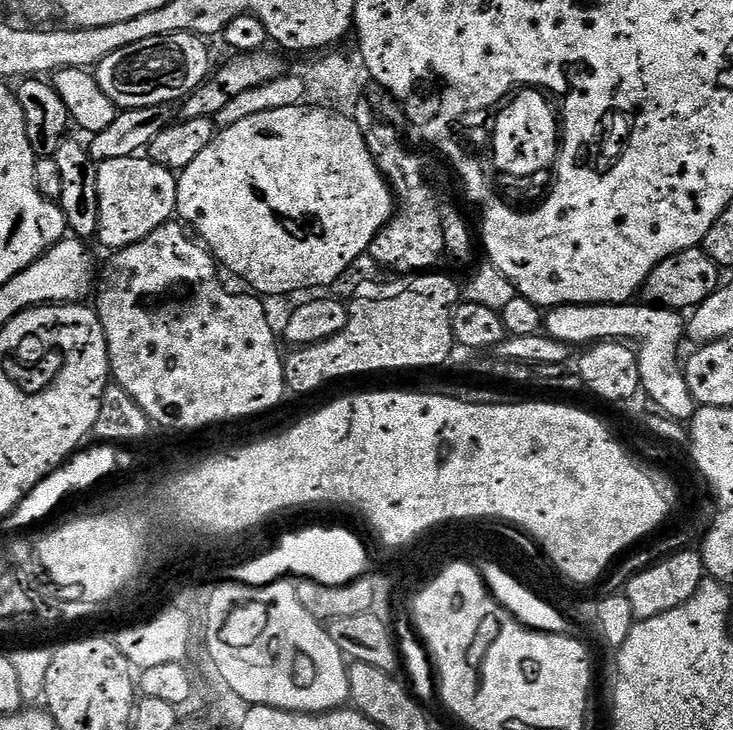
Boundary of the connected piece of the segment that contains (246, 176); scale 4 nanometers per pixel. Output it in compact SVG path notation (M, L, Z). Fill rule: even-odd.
M303 102L294 106L282 106L282 110L266 110L262 114L250 114L250 118L242 118L242 122L234 122L234 126L217 131L215 140L190 166L179 173L176 181L176 216L203 243L213 257L227 271L233 272L244 280L253 293L261 297L290 296L292 292L305 292L308 287L329 287L335 285L344 271L357 263L367 253L374 238L382 231L385 224L394 215L394 197L388 181L380 173L380 167L374 162L370 150L366 146L366 138L362 138L362 130L358 130L355 119L334 110L313 108Z

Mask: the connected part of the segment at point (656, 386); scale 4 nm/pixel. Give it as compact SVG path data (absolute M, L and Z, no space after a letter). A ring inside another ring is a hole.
M629 302L626 304L559 304L557 308L547 309L543 317L543 331L547 335L566 342L569 346L591 346L606 340L625 340L636 343L638 372L641 391L648 396L667 418L679 423L691 421L698 407L693 395L690 394L686 384L683 365L681 364L678 352L681 342L686 336L686 320L679 311L675 309L662 308L659 305L649 305L644 302Z

